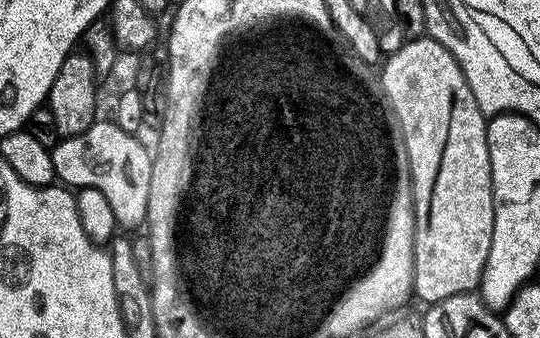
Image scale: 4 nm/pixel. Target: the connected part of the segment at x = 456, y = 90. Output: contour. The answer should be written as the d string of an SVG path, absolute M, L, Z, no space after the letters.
M423 36L417 42L405 41L402 49L391 55L383 63L382 89L384 97L396 116L397 124L404 133L404 150L409 153L409 172L412 174L413 206L416 213L416 247L414 248L415 297L421 298L428 306L437 306L442 300L450 300L450 296L462 296L479 291L480 282L484 278L484 269L490 260L490 248L494 244L494 216L496 201L492 191L492 165L490 164L490 148L488 147L488 123L482 108L478 108L478 100L474 100L474 92L470 92L470 84L454 56L445 46L438 44L430 36Z

